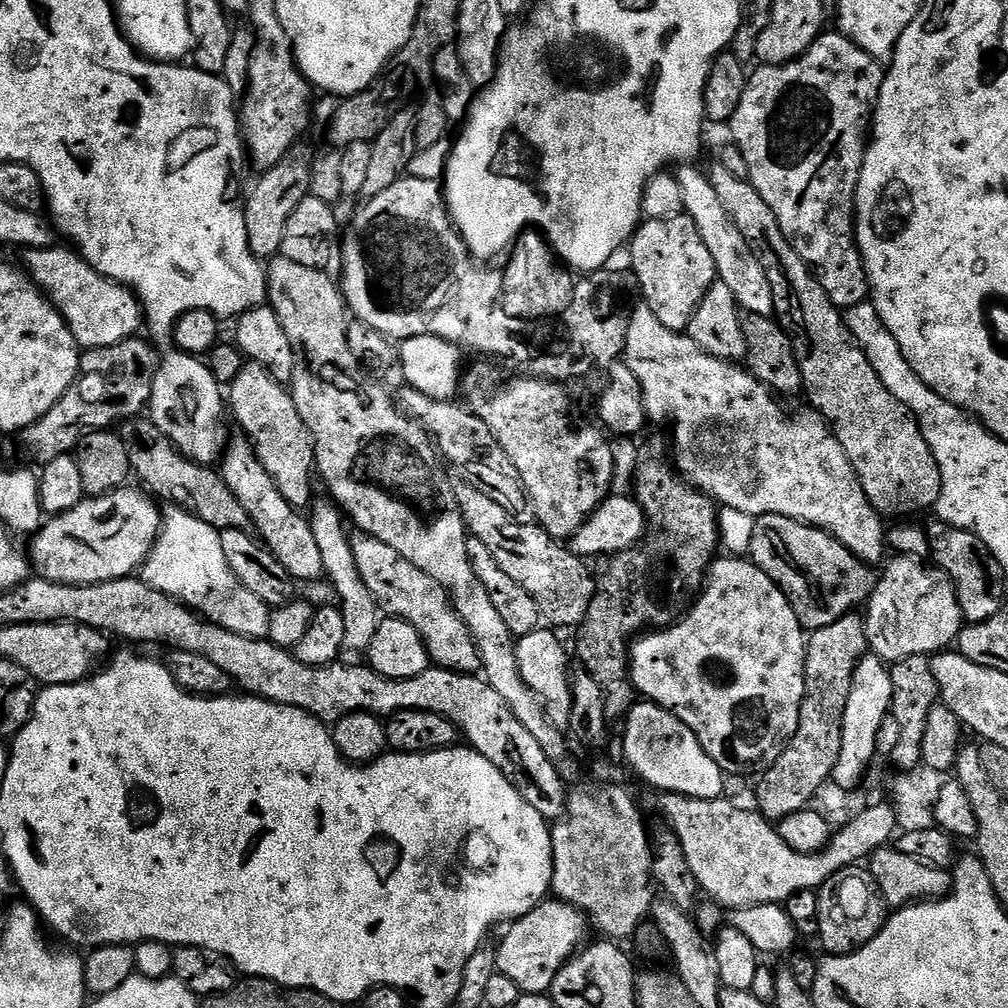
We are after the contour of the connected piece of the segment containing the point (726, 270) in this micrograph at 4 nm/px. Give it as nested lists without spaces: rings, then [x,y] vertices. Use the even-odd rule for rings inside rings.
[[[680,166],[675,169],[676,181],[682,186],[684,212],[696,223],[702,234],[702,242],[706,242],[706,250],[710,250],[710,258],[716,263],[716,274],[719,280],[726,282],[730,290],[734,290],[734,298],[740,303],[744,312],[753,312],[763,316],[772,316],[776,308],[776,296],[772,293],[774,284],[770,279],[769,269],[759,264],[754,258],[746,239],[738,226],[722,210],[722,202],[718,202],[718,194],[714,194],[714,186],[703,171],[692,168],[696,166]]]

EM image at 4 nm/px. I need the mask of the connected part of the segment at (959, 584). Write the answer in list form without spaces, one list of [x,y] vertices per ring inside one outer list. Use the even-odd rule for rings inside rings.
[[[939,518],[933,519],[933,521],[933,524],[927,525],[926,528],[930,556],[954,582],[958,594],[958,606],[962,610],[965,621],[968,624],[977,624],[994,618],[994,614],[998,614],[998,610],[1005,607],[1006,604],[1006,600],[1004,600],[1006,573],[1002,570],[1002,566],[994,558],[994,554],[986,546],[986,542],[982,542],[982,538],[961,528],[950,526]]]

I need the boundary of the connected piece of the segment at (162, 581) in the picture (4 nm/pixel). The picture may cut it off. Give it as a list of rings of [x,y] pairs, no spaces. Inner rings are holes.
[[[169,507],[167,511],[162,516],[156,545],[144,561],[144,583],[179,600],[219,628],[242,636],[267,637],[270,609],[262,602],[262,598],[258,598],[258,594],[250,594],[234,570],[230,570],[230,562],[226,562],[226,554],[222,554],[220,533],[181,508]]]

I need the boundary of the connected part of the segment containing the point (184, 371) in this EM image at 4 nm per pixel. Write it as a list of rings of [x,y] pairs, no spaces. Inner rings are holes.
[[[179,350],[171,351],[165,356],[163,353],[156,370],[150,419],[159,427],[169,444],[173,444],[176,451],[184,455],[185,460],[193,460],[196,464],[205,466],[215,465],[226,447],[226,400],[222,395],[222,386],[215,380],[209,365],[203,359]]]

